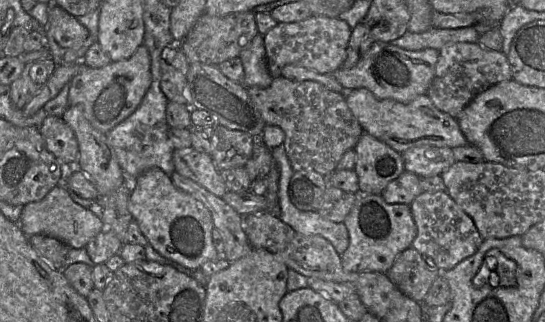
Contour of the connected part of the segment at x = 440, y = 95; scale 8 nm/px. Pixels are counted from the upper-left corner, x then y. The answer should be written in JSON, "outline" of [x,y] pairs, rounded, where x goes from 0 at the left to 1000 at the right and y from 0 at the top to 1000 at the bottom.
{"outline":[[[822,134],[806,155],[798,236],[782,295],[807,345],[839,370],[877,292],[936,245],[938,208],[921,158],[899,155],[877,134]]]}

